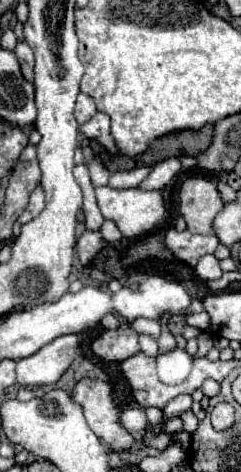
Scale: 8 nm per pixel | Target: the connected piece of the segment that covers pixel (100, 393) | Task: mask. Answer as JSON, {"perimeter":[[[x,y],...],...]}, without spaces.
{"perimeter":[[[79,380],[73,390],[73,400],[83,406],[89,428],[113,450],[131,450],[135,438],[121,426],[117,406],[111,396],[111,386],[103,380]]]}

